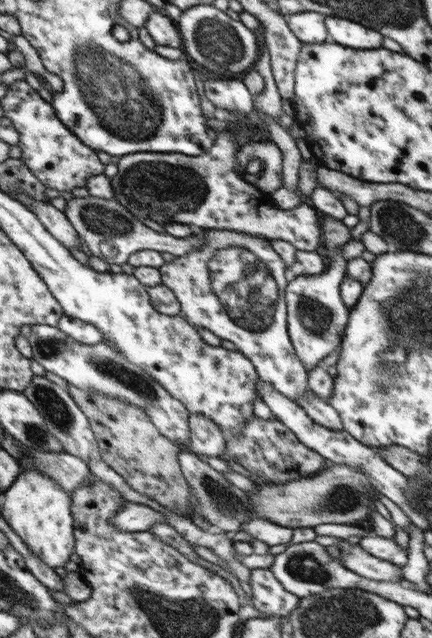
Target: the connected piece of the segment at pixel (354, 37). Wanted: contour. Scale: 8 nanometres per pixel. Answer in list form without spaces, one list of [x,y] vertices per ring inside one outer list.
[[[326,17],[327,34],[330,40],[348,48],[356,50],[379,49],[382,47],[382,38],[378,31],[365,28],[362,24],[337,17]]]

